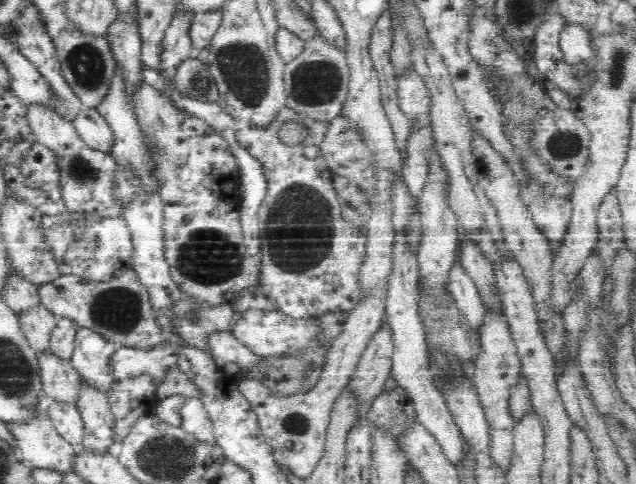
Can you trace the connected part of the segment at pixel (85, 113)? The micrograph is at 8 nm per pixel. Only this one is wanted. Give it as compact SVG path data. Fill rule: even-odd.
M83 106L72 120L72 125L85 144L91 148L109 152L114 136L106 120L95 107Z

